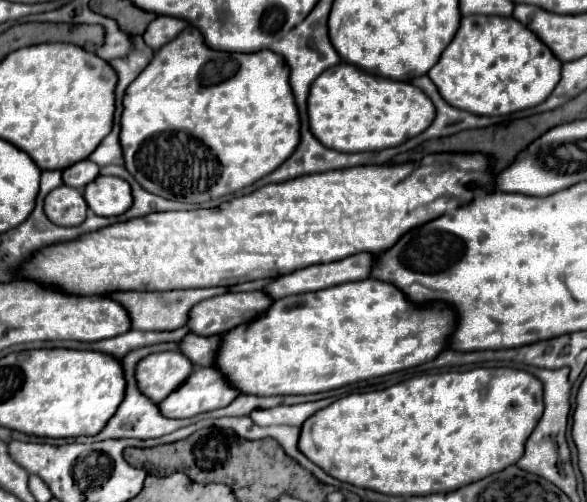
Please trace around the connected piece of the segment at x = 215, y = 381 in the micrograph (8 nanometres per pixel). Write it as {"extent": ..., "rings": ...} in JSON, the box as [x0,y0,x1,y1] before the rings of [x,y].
{"extent":[160,367,240,419],"rings":[[[216,367],[194,369],[190,377],[160,403],[160,413],[170,419],[186,419],[198,413],[226,407],[240,395]]]}

